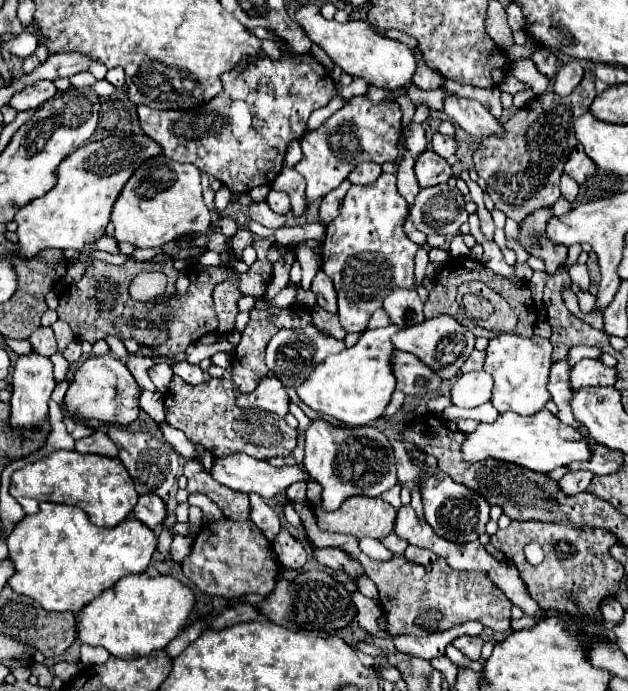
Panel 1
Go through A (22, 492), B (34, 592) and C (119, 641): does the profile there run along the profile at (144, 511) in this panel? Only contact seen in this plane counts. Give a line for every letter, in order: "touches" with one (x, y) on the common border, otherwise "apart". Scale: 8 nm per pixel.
A: touches (135, 505)
B: touches (143, 522)
C: apart

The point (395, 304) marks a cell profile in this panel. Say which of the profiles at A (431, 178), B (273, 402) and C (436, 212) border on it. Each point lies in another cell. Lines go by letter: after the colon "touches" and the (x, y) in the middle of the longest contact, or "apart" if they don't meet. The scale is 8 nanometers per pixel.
A: apart
B: apart
C: apart

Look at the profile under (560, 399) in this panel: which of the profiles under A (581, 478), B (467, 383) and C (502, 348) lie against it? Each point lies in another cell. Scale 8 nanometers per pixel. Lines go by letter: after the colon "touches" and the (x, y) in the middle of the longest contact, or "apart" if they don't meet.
A: apart
B: apart
C: touches (547, 381)

